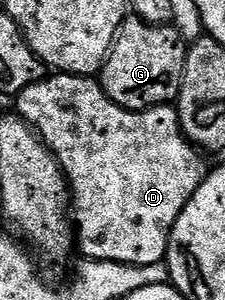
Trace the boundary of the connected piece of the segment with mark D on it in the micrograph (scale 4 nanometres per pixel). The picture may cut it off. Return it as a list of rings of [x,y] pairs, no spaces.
[[[73,73],[48,75],[42,81],[25,87],[25,91],[21,91],[17,95],[17,101],[19,101],[18,116],[22,117],[38,133],[44,145],[59,161],[59,166],[63,168],[63,174],[67,176],[69,205],[73,210],[73,228],[77,234],[78,252],[83,252],[82,256],[92,261],[116,261],[126,265],[152,265],[163,261],[167,255],[167,240],[171,237],[171,228],[175,226],[177,215],[181,215],[185,203],[189,203],[193,191],[197,191],[197,187],[201,187],[201,183],[207,178],[209,172],[209,164],[207,165],[206,161],[208,158],[191,144],[188,137],[183,135],[183,128],[179,125],[178,108],[174,104],[170,104],[138,111],[122,109],[109,99],[109,95],[105,95],[102,84],[98,80],[91,77],[80,77]]]

